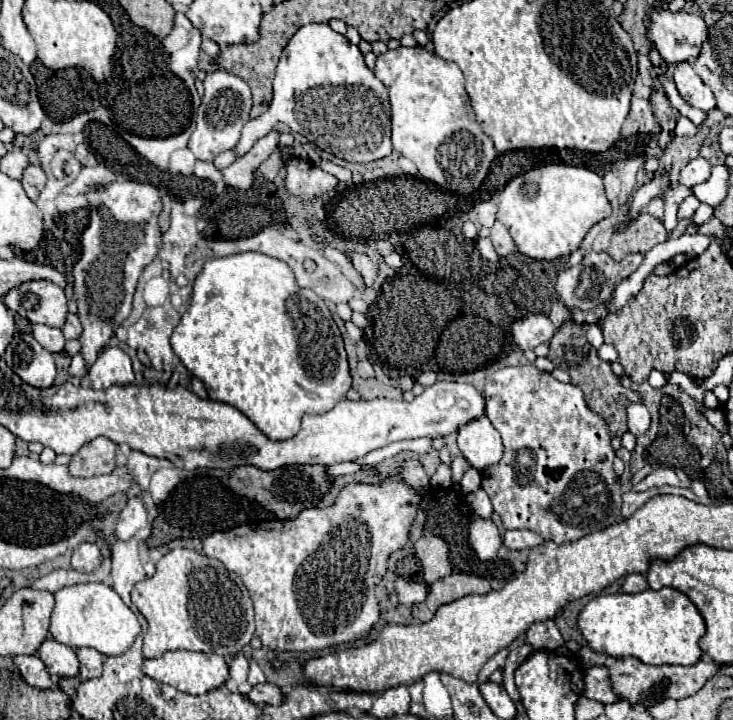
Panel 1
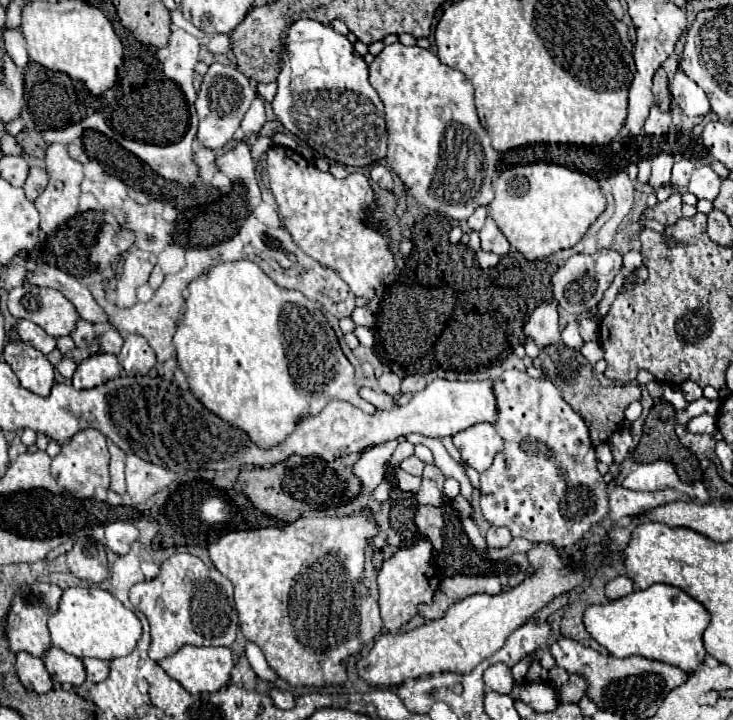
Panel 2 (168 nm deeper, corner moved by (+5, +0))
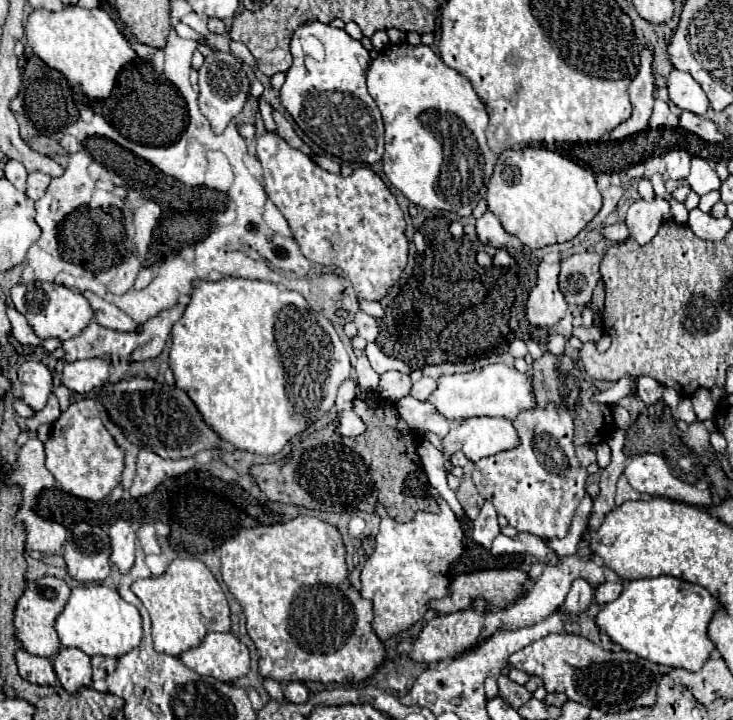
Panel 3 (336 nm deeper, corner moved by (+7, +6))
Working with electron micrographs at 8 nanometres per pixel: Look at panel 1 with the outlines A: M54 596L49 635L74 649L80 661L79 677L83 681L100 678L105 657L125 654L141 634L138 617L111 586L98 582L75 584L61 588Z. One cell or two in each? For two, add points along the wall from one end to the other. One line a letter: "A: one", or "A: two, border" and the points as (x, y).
A: two, border (75, 651), (79, 647), (91, 647), (97, 649), (105, 656)

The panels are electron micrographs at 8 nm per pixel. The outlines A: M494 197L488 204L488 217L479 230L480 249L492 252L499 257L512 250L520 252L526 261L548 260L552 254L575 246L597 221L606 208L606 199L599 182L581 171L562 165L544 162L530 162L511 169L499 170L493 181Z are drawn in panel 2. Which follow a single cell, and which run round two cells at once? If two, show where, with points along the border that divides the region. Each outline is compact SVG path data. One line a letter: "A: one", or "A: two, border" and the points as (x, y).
A: two, border (488, 217), (496, 224), (509, 243)

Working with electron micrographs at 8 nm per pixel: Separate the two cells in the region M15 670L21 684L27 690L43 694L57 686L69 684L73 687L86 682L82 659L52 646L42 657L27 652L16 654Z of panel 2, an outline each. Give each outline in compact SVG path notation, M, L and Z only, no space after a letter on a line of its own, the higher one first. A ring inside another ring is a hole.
M52 646L42 656L43 664L51 675L55 685L69 684L73 687L81 686L86 682L86 673L82 659Z
M27 652L16 654L15 670L21 684L27 690L43 694L56 687L47 672L42 657L31 656Z

